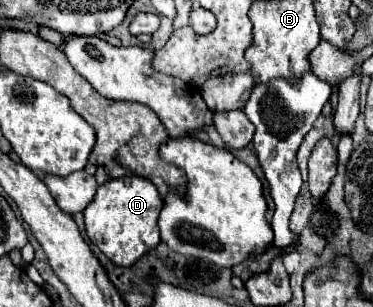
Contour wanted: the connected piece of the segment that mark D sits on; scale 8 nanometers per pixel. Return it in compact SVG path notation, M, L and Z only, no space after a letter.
M138 175L110 179L98 187L94 199L86 205L84 225L88 239L118 267L130 267L144 253L160 243L158 233L158 213L162 209L162 199L152 181Z

